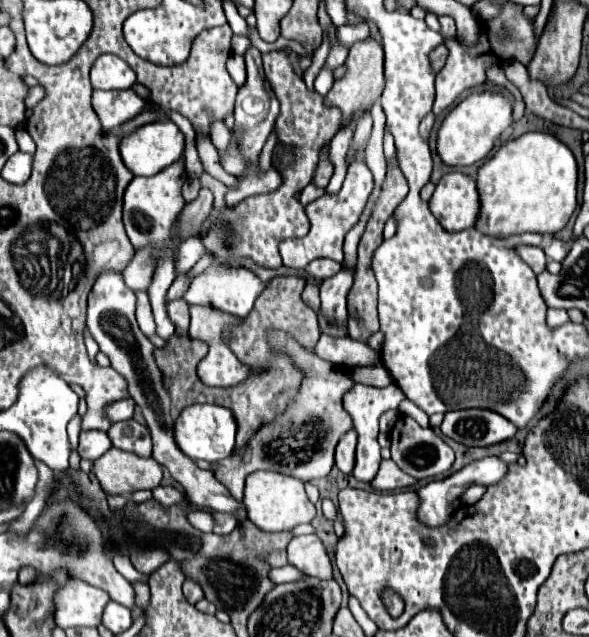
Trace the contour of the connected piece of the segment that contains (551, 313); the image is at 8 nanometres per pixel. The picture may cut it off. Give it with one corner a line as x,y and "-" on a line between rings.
548,308
548,326
560,326
560,324
564,324
568,320
570,318
568,318
566,310
552,310
552,308

